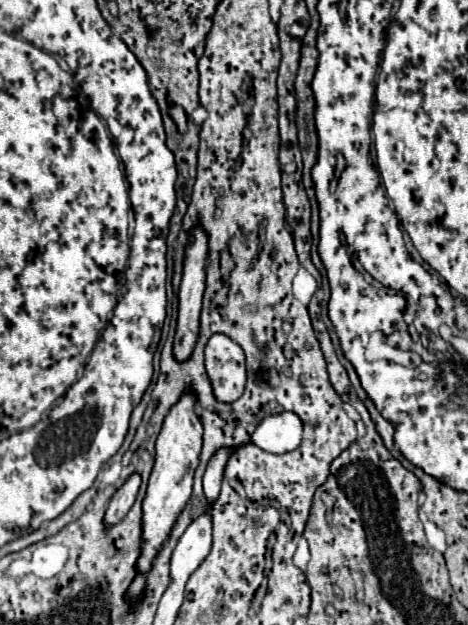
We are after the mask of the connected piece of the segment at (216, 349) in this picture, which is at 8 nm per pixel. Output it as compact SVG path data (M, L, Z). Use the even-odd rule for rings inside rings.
M216 333L206 345L206 373L214 397L220 403L234 403L244 393L246 365L244 351L230 337Z

